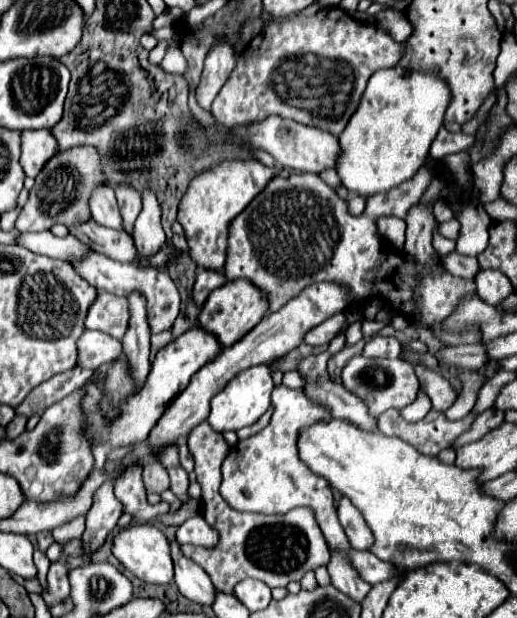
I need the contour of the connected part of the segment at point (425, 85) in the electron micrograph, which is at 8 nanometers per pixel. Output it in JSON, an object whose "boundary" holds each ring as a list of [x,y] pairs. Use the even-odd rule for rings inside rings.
{"boundary":[[[400,65],[378,69],[368,79],[362,101],[342,131],[342,153],[336,171],[342,185],[356,195],[370,197],[380,191],[412,179],[428,157],[428,149],[436,139],[452,93],[448,83],[432,71],[408,71]]]}

